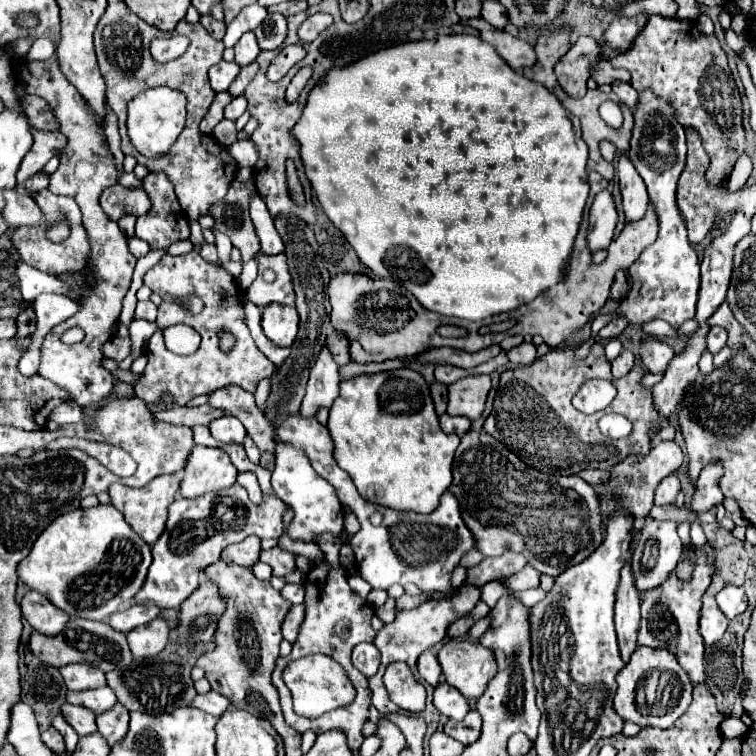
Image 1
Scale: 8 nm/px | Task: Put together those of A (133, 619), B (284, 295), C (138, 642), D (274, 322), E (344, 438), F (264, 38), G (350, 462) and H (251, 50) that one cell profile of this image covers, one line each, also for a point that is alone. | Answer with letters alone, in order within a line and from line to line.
A
B
C
D
E G
F
H

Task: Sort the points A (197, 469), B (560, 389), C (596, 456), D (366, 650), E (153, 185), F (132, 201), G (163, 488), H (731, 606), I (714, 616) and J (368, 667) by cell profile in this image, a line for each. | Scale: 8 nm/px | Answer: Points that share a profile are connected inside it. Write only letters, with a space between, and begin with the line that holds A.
A
B C
D J
E
F
G
H
I

